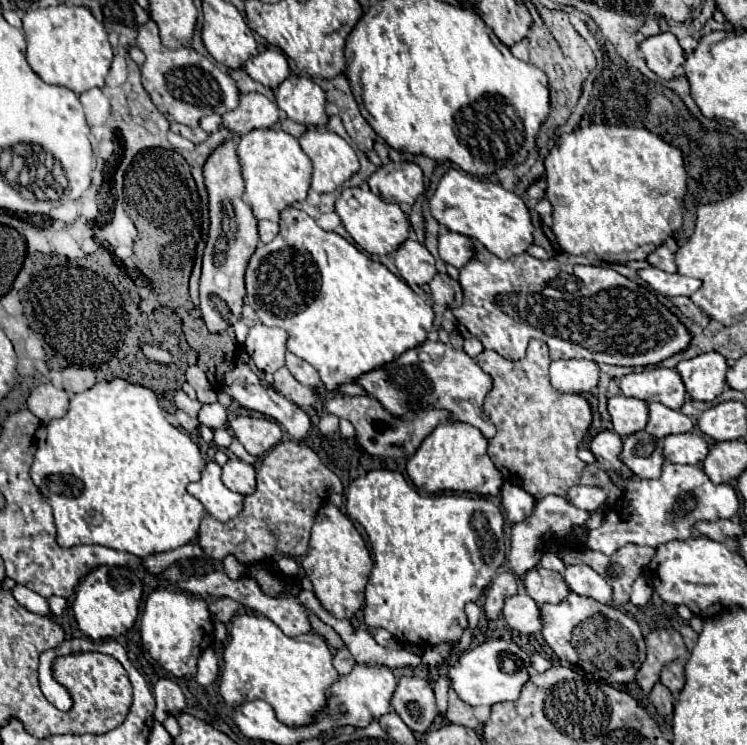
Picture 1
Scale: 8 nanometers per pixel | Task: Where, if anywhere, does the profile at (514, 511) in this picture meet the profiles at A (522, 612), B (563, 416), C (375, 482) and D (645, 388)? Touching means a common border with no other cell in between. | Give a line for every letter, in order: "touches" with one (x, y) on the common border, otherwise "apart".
A: apart
B: touches (522, 488)
C: touches (503, 513)
D: apart

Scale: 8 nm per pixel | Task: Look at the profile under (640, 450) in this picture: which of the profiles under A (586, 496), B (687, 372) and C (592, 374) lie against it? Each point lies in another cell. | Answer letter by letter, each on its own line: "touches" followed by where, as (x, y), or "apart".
A: apart
B: apart
C: apart

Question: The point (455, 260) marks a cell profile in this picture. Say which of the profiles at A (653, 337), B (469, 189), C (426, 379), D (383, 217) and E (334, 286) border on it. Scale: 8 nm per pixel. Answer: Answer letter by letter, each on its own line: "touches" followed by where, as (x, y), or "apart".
A: touches (470, 258)
B: touches (463, 234)
C: apart
D: apart
E: apart

